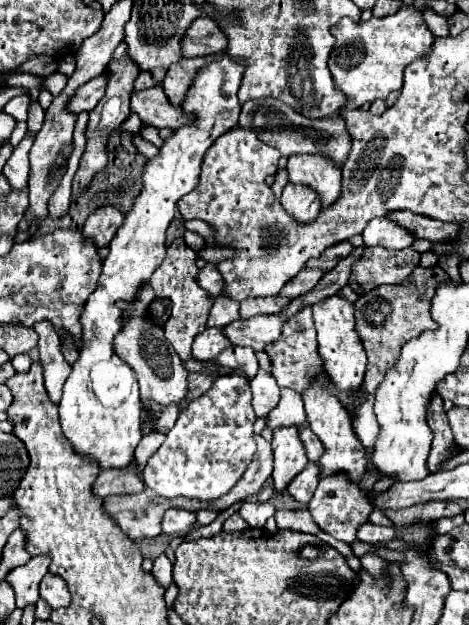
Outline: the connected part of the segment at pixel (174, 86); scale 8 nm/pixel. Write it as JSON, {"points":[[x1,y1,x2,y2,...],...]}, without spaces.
{"points":[[219,54,205,56,205,58,183,58,183,60,179,60,179,64,171,64,167,70,167,76,163,78,163,84,161,84,169,102,173,106,179,106,185,98,187,88,191,86,191,80,199,72,199,68,217,58,219,58]]}

